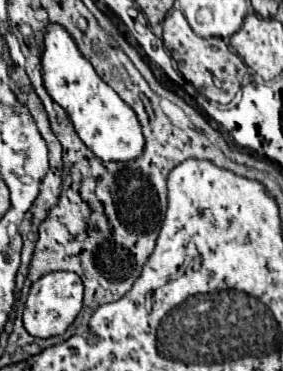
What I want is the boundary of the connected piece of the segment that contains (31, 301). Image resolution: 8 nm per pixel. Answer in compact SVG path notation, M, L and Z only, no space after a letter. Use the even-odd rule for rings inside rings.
M51 272L41 276L29 290L23 326L31 336L57 336L65 332L81 312L81 278L75 272Z

